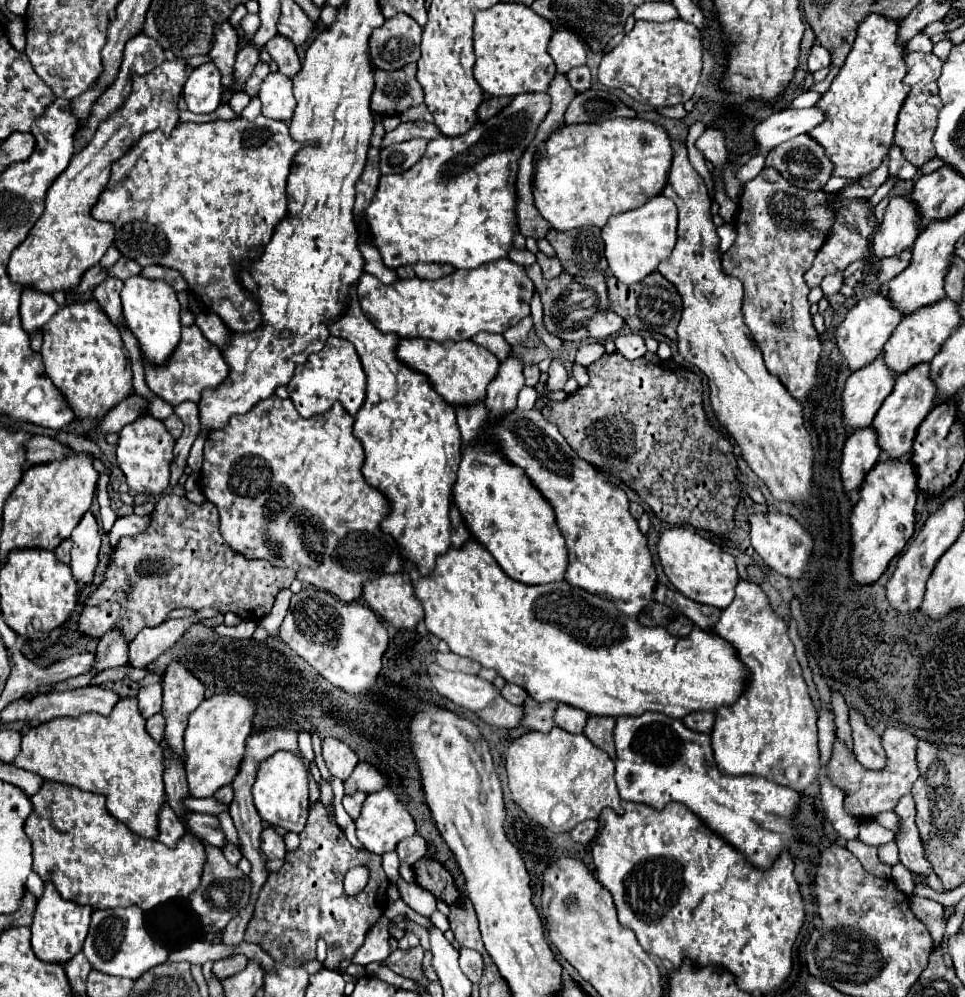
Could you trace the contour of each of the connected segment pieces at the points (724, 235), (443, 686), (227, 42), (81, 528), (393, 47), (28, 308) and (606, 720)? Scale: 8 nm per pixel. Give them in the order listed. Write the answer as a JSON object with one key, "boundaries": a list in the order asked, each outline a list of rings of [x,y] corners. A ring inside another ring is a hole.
{"boundaries":[[[[725,223],[725,225],[721,225],[719,229],[717,229],[717,235],[719,235],[719,253],[725,253],[725,251],[729,251],[731,249],[731,245],[735,243],[735,227],[733,225],[729,225],[729,223]]],[[[437,663],[427,665],[427,675],[439,695],[469,711],[487,707],[499,695],[499,689],[493,683],[479,679],[477,675],[445,671]]],[[[229,21],[217,25],[215,43],[213,43],[209,57],[219,67],[221,83],[225,89],[231,89],[231,85],[233,85],[233,65],[235,65],[235,55],[239,49],[237,41],[239,41],[237,31],[229,25]]],[[[91,511],[83,515],[79,525],[71,533],[73,549],[71,549],[71,571],[73,577],[83,583],[91,585],[95,567],[97,567],[97,555],[99,555],[99,545],[101,545],[101,533],[99,525],[93,517]]],[[[397,13],[377,27],[369,37],[371,63],[377,69],[395,71],[419,59],[423,29],[405,13]]],[[[25,289],[21,293],[21,305],[19,305],[19,315],[21,315],[21,327],[27,335],[35,335],[43,329],[43,325],[57,313],[59,305],[53,301],[51,295],[39,293],[33,289]]],[[[589,717],[583,733],[595,745],[601,747],[611,759],[615,759],[615,745],[613,745],[613,717]]]]}

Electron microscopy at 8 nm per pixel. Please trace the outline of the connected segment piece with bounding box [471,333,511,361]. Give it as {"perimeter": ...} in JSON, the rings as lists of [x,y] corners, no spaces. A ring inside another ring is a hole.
{"perimeter":[[[477,333],[477,335],[471,337],[471,341],[477,343],[477,345],[481,345],[481,347],[485,347],[485,349],[489,349],[495,357],[499,357],[499,361],[503,361],[509,355],[509,351],[511,351],[511,345],[503,339],[503,335]]]}

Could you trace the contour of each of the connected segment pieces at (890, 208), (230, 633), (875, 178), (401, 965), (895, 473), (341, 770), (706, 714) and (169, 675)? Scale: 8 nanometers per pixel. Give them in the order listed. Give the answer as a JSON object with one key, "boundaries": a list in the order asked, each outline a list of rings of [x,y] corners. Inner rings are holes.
{"boundaries":[[[[893,197],[885,209],[883,223],[873,235],[873,261],[893,257],[913,245],[919,233],[917,209],[909,197]]],[[[241,621],[239,625],[235,627],[227,627],[227,625],[217,625],[213,627],[219,635],[227,635],[227,637],[233,637],[233,639],[249,639],[255,631],[255,621]]],[[[881,163],[877,169],[873,169],[873,173],[869,173],[869,177],[861,177],[861,181],[857,181],[861,187],[881,187],[887,181],[887,163]]],[[[413,947],[409,951],[401,951],[401,949],[395,949],[385,965],[395,971],[397,975],[403,975],[403,977],[409,977],[409,979],[421,979],[423,973],[421,973],[421,961],[423,961],[423,947]]],[[[885,461],[865,477],[859,501],[851,513],[851,555],[849,569],[855,585],[875,583],[887,569],[889,561],[901,553],[915,525],[917,475],[911,461]]],[[[331,737],[323,739],[321,747],[323,747],[321,755],[323,755],[323,761],[325,761],[329,773],[333,777],[345,781],[353,773],[355,765],[359,763],[357,755],[349,749],[349,745],[345,745],[339,739],[331,739]]],[[[697,711],[697,713],[689,713],[681,719],[685,723],[685,727],[699,731],[699,733],[711,733],[713,729],[713,721],[715,721],[715,713],[713,711]]],[[[181,663],[169,665],[163,675],[163,717],[167,721],[165,741],[173,755],[185,765],[183,733],[187,727],[187,717],[199,707],[205,697],[205,687],[197,677],[193,677]]]]}

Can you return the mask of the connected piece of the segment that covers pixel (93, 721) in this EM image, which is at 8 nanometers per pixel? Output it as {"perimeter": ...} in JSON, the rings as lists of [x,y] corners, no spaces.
{"perimeter":[[[123,697],[111,715],[103,717],[97,713],[85,713],[77,719],[71,717],[61,717],[53,719],[49,723],[33,727],[21,743],[21,753],[15,757],[13,765],[19,769],[37,773],[43,779],[65,783],[71,787],[79,787],[81,791],[97,793],[107,797],[107,809],[109,813],[133,829],[133,833],[141,837],[157,837],[157,817],[159,809],[165,803],[165,787],[163,787],[163,749],[149,733],[145,731],[145,719],[139,713],[137,699],[133,697]]]}

